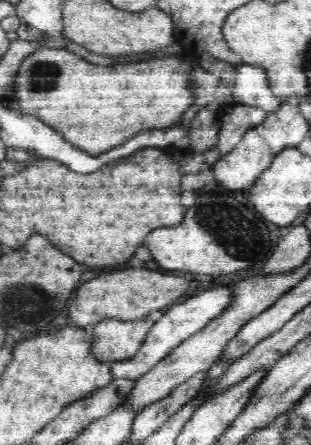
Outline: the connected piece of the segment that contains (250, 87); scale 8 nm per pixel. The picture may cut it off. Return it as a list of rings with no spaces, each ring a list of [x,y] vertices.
[[[241,63],[237,65],[232,86],[232,102],[257,106],[267,113],[279,110],[281,101],[272,95],[265,69]]]

